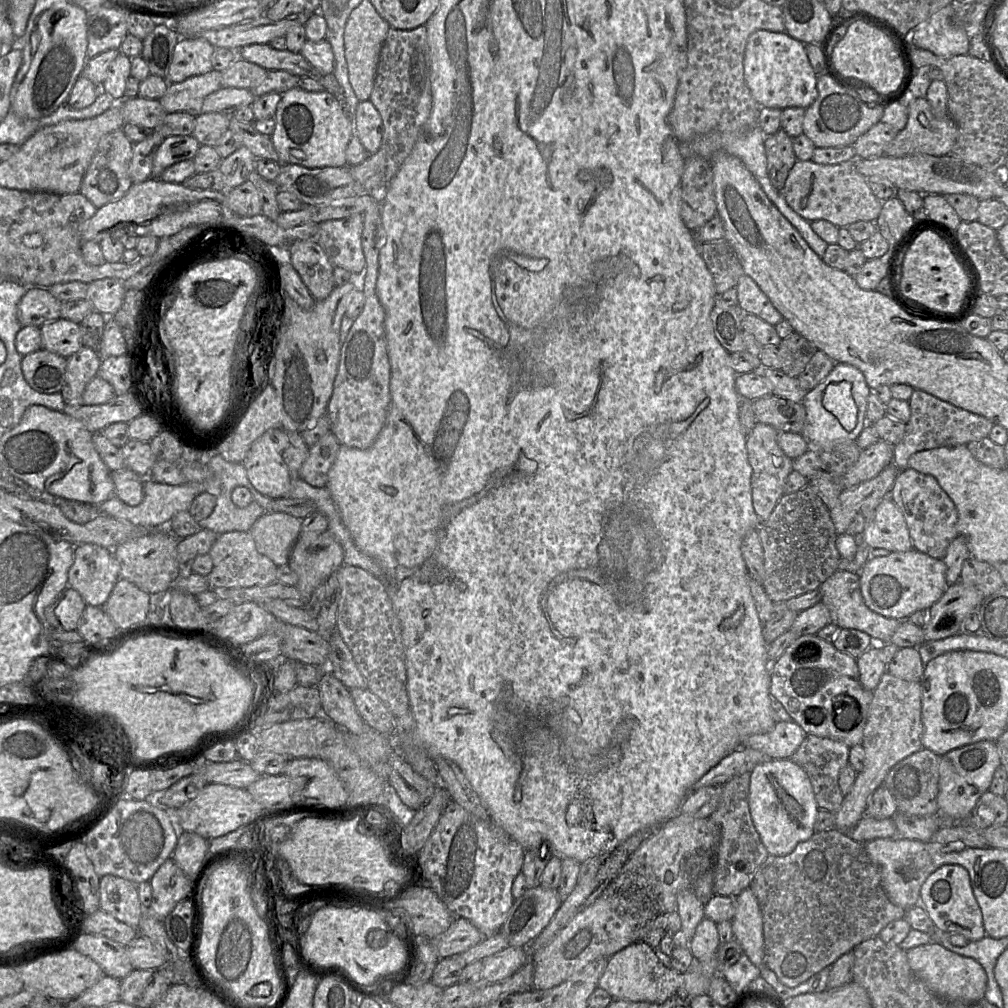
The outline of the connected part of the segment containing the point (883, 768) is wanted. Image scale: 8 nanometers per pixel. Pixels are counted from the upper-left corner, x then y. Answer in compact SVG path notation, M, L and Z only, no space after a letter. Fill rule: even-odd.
M886 671L873 690L873 699L867 713L861 744L865 750L864 767L858 772L851 791L844 796L841 807L835 812L835 828L848 832L857 825L866 814L868 799L881 786L889 770L923 747L923 732L921 683L900 679Z

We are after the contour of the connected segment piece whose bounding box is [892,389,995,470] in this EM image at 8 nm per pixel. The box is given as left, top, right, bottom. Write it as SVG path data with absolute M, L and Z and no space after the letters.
M914 389L909 399L911 415L906 423L903 439L894 445L893 463L898 469L908 467L909 458L916 452L940 448L967 445L974 440L988 437L995 425L981 415L956 407L925 391Z

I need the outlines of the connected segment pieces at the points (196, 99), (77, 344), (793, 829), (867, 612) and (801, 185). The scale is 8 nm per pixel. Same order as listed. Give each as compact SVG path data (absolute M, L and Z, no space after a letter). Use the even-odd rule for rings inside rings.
M212 70L180 83L168 83L167 91L159 101L166 113L188 112L196 117L202 114L204 99L222 88L221 76L222 72Z
M59 318L40 326L42 348L68 358L82 347L80 325Z
M770 759L754 767L750 777L749 807L753 823L770 855L790 854L798 843L810 839L815 833L819 807L813 787L806 771L791 759Z
M837 570L819 587L821 602L828 608L831 623L839 628L856 629L867 633L876 643L890 643L890 639L897 630L901 621L884 617L872 611L864 602L860 590L859 573Z
M797 160L781 192L787 204L805 220L826 220L838 228L858 221L875 222L883 203L871 191L866 177L856 171L853 161L828 165Z

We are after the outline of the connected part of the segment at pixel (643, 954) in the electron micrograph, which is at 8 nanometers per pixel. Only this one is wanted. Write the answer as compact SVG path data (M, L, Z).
M642 941L635 942L609 958L607 966L598 981L598 987L607 991L614 1000L632 1002L663 1003L672 996L679 996L683 1001L707 993L711 978L704 976L701 971L678 972L665 967L654 953L653 948Z

